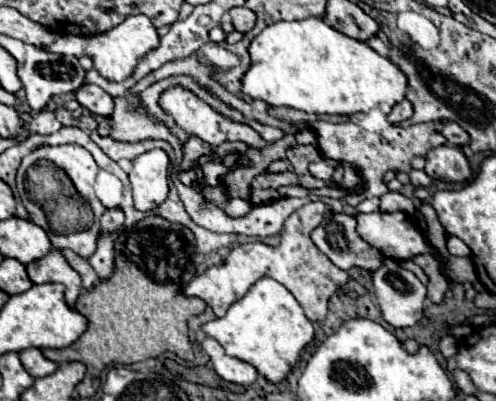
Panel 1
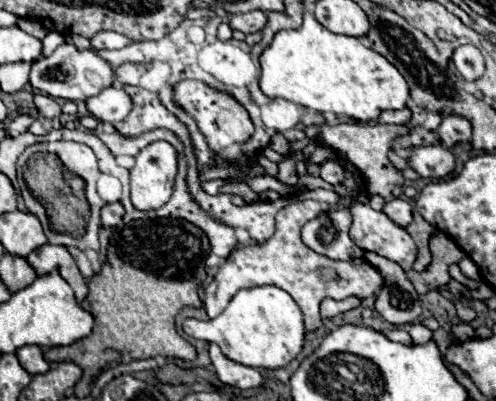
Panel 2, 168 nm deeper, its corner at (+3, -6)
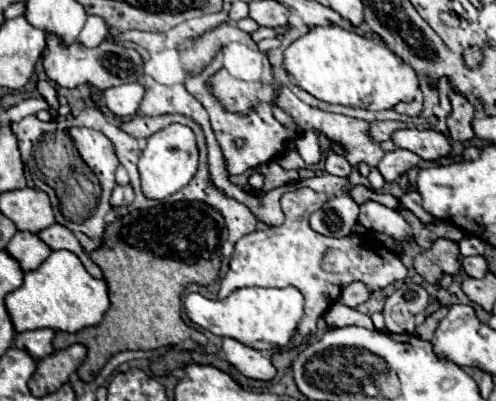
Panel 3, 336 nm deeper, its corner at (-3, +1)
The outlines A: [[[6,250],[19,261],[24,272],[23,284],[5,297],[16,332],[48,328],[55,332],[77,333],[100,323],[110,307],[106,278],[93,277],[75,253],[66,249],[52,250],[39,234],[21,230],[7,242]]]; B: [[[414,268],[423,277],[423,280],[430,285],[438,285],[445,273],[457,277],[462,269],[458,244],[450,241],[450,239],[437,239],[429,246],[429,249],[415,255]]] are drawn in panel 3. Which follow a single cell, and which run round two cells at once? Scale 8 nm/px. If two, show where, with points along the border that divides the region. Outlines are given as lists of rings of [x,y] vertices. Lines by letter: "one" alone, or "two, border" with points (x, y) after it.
A: two, border (52, 250), (35, 268), (24, 272)
B: one

